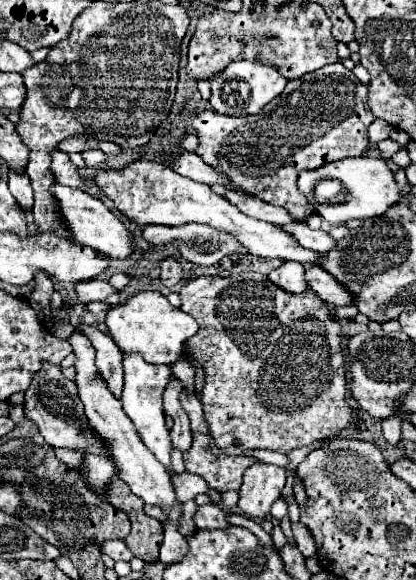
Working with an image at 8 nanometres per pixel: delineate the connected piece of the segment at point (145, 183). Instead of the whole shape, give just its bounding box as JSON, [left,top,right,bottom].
[95,160,323,266]

